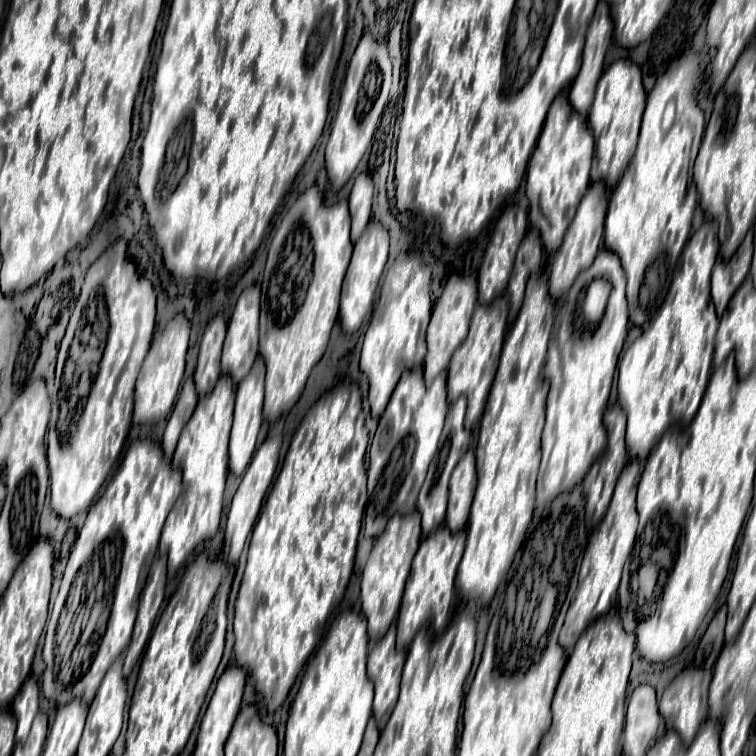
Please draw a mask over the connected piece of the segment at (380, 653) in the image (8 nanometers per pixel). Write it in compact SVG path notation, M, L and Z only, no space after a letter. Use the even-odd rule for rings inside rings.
M391 626L385 638L379 640L369 650L369 662L367 662L367 674L375 684L373 714L379 730L385 728L385 722L389 720L389 714L397 704L403 664L405 664L405 656L397 652L395 626Z

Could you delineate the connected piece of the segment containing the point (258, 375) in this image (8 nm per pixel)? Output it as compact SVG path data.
M259 356L251 368L251 372L241 380L237 386L237 398L235 398L235 420L231 430L231 444L229 444L229 470L235 476L243 476L257 446L257 436L263 424L263 396L265 396L265 362Z

